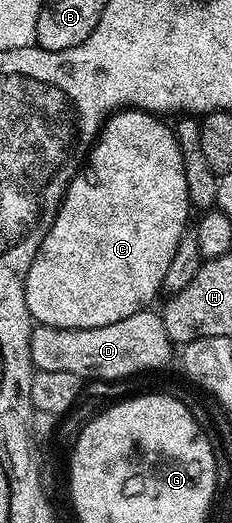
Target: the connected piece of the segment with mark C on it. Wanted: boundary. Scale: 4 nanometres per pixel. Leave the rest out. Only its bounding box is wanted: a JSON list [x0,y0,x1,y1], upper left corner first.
[25,108,193,328]

